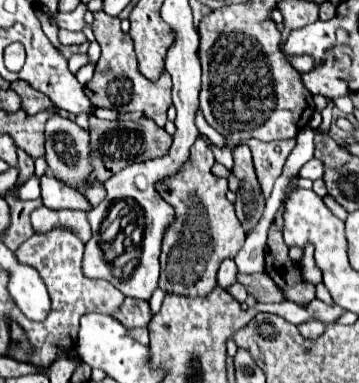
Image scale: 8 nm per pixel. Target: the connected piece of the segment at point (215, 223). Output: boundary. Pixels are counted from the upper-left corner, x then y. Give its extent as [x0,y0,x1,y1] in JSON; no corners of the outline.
[156,138,244,296]

